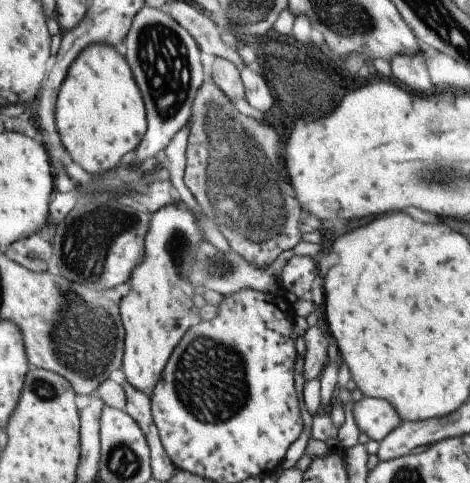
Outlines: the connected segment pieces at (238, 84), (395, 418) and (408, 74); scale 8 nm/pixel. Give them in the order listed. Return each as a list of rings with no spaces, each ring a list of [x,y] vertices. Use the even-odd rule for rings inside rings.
[[[215,57],[211,65],[211,78],[215,84],[231,100],[246,98],[246,88],[242,79],[241,69],[232,60],[225,57]]]
[[[373,397],[354,402],[352,417],[360,432],[377,441],[402,423],[398,412],[387,400]]]
[[[421,51],[410,55],[395,55],[390,58],[389,63],[393,78],[399,80],[401,86],[409,88],[411,92],[429,94],[433,90],[433,84],[429,82],[423,56]]]

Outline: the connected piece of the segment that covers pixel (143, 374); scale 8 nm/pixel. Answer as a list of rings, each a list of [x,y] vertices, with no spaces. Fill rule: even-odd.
[[[183,202],[168,204],[151,214],[146,234],[146,257],[134,268],[130,278],[130,290],[120,300],[119,314],[126,328],[126,349],[121,369],[124,371],[125,380],[149,396],[152,396],[156,384],[162,379],[175,348],[183,340],[187,330],[193,326],[191,298],[195,298],[195,285],[191,280],[191,271],[198,260],[204,259],[199,250],[201,242],[205,242],[205,236],[199,224],[199,216]]]

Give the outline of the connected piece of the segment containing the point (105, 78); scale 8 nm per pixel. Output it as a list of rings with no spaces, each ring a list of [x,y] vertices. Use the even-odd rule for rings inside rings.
[[[105,43],[80,52],[60,88],[56,123],[62,144],[88,173],[108,173],[121,166],[147,132],[146,102],[126,55]]]

